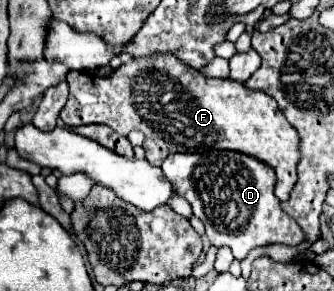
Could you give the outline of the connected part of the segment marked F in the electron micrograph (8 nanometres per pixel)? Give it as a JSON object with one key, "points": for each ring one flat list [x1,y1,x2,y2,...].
{"points":[[154,53,146,57,132,59,118,69,114,69,108,77,98,77,82,71,68,73,70,97,64,109,60,111,60,119,68,127,88,125,88,123,104,123,112,127,116,133,126,135,132,129,140,129,146,135,144,149,146,159,152,165,162,165,170,153,196,153,204,149,232,149,244,151,246,155,256,155,260,161,270,163,276,169,276,197,280,201,288,199,294,183,296,183,296,163,298,163,298,139,296,131,284,119,282,111,278,109,276,101,264,91,250,91,244,83,226,79,212,79,204,77,194,67,186,67,176,55,170,53]]}

